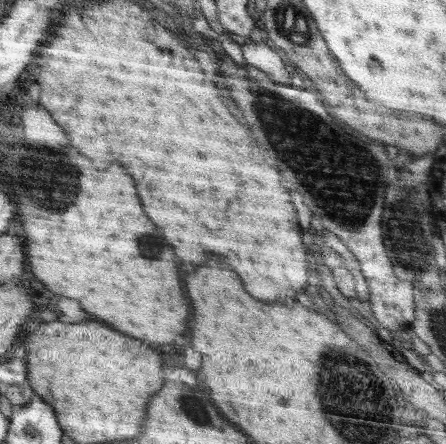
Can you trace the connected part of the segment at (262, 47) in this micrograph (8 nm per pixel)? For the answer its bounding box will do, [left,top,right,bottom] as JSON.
[241,42,290,84]

